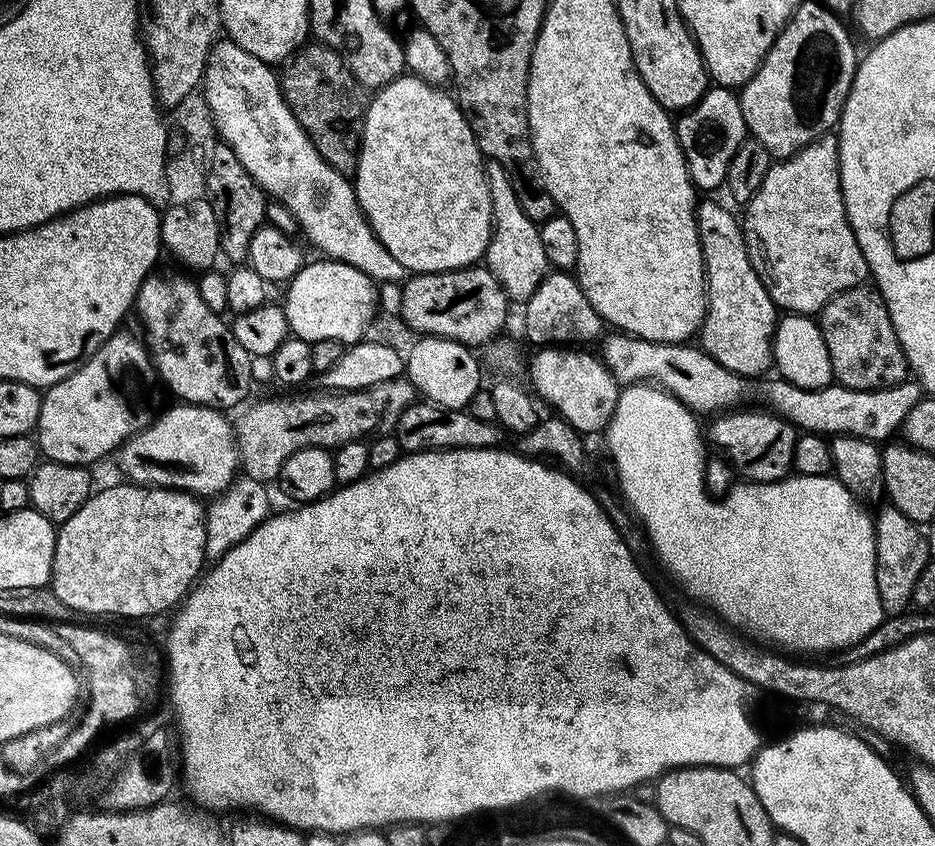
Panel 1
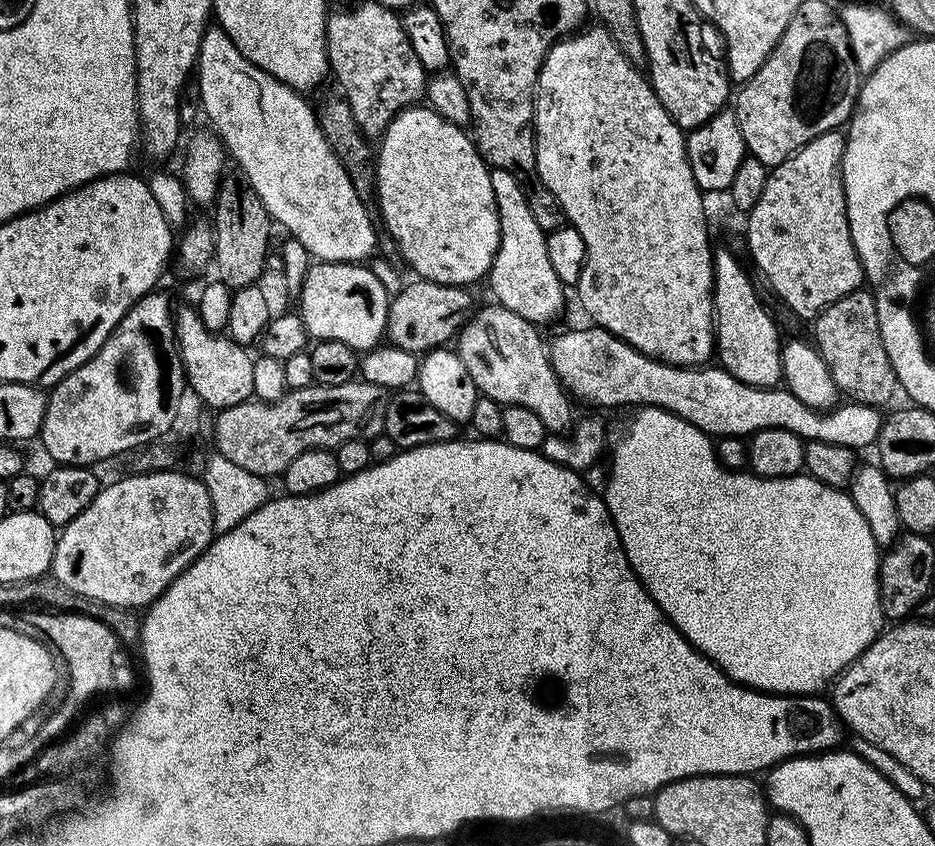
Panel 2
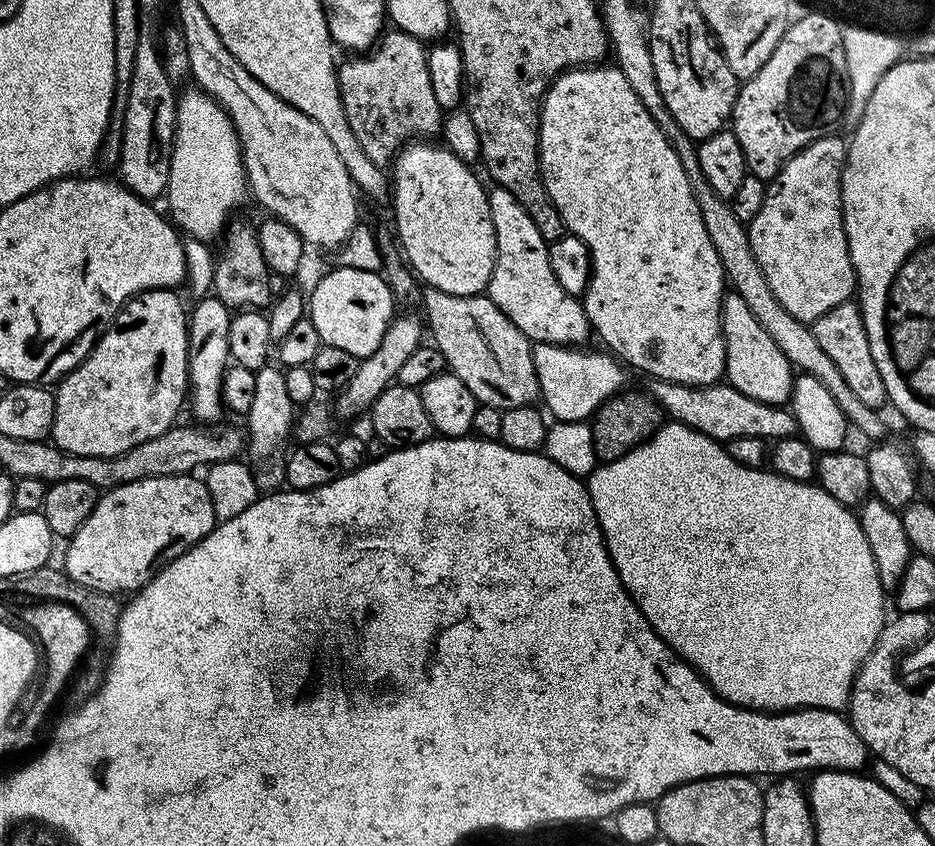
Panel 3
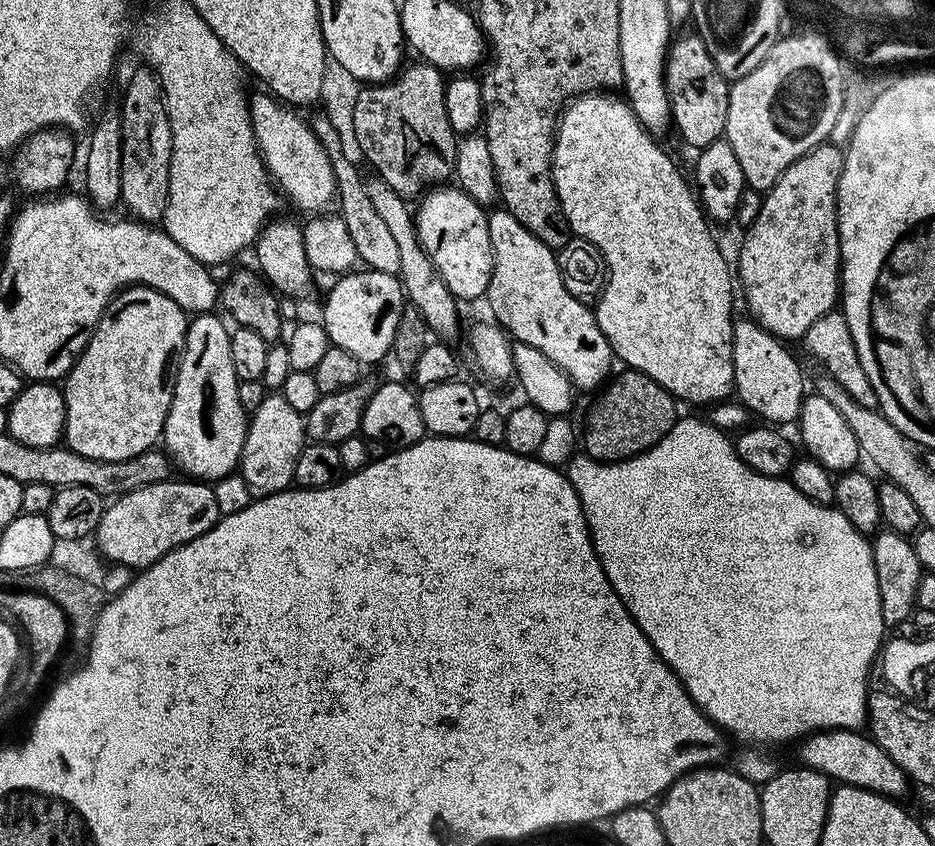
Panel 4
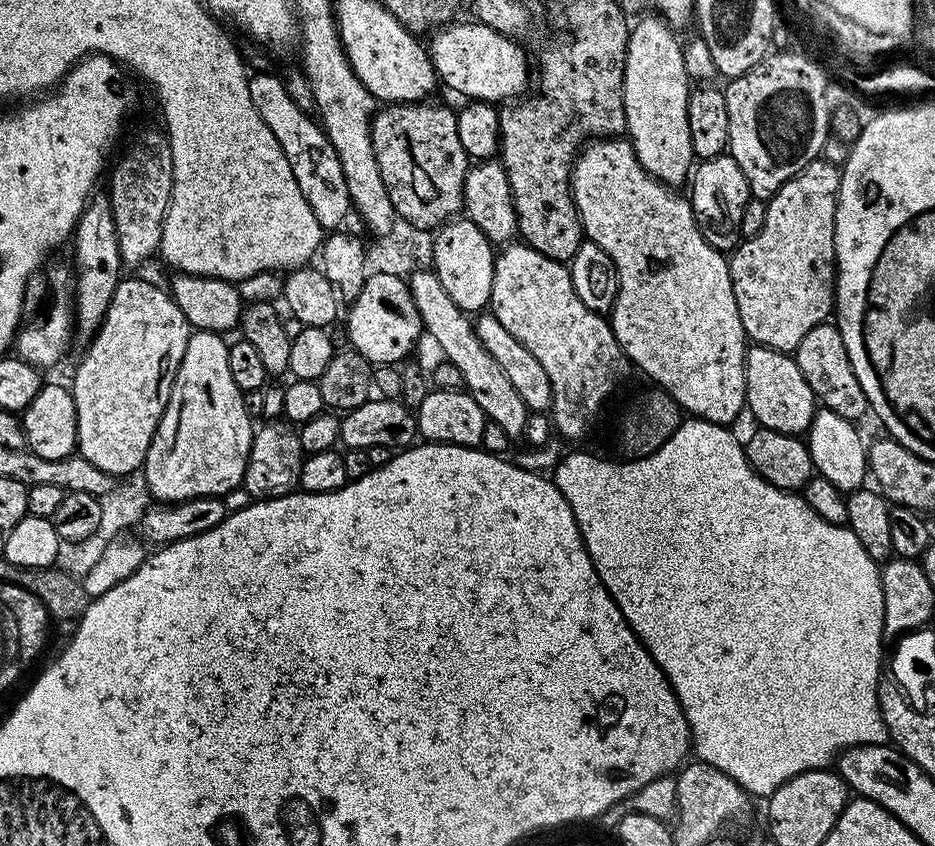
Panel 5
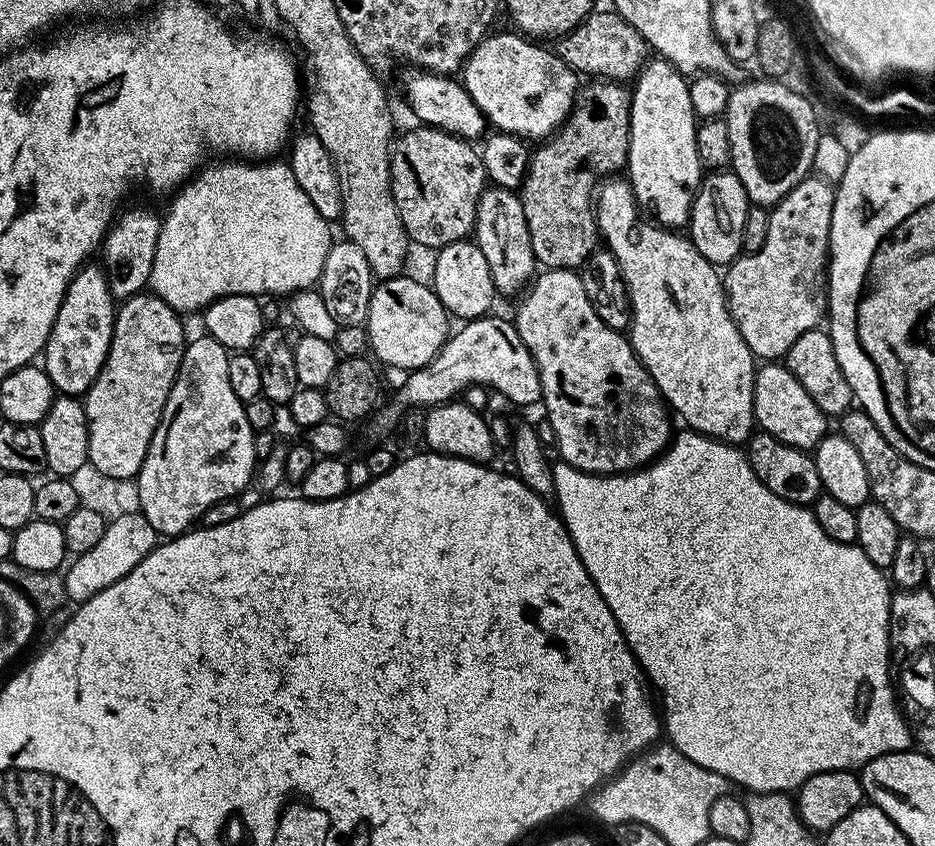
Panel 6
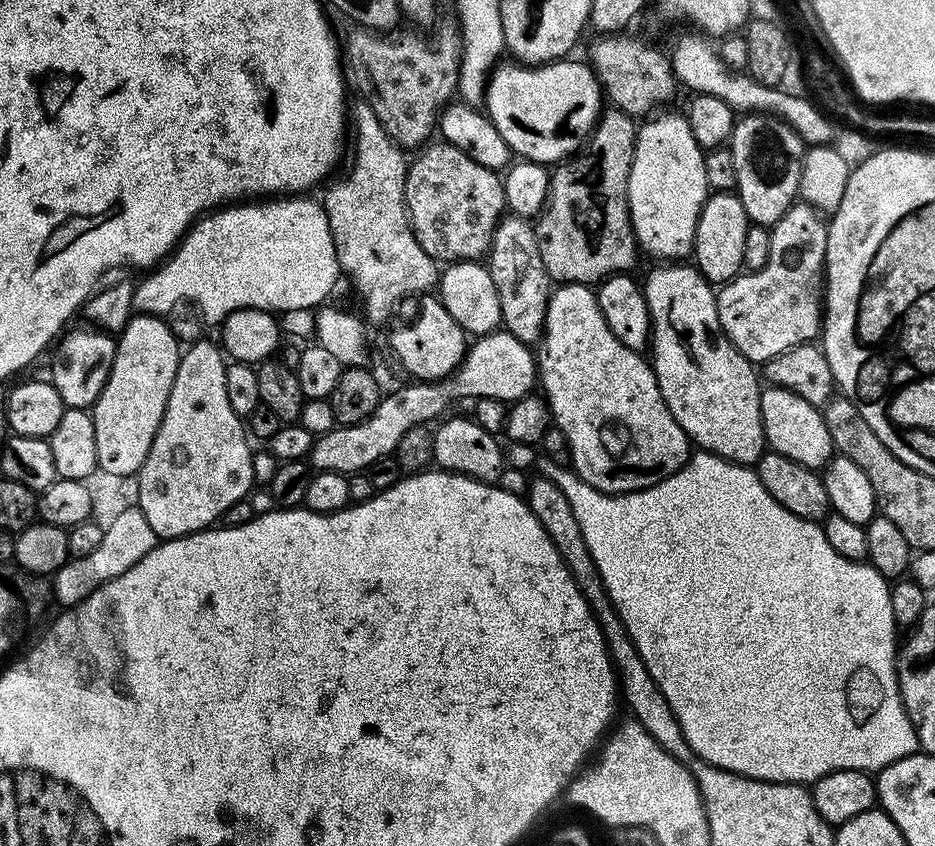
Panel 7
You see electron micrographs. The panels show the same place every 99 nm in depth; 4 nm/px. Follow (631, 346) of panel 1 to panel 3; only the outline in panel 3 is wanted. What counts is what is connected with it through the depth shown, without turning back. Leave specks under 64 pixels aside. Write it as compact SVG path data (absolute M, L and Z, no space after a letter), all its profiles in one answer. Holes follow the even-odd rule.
M532 344L534 373L537 374L543 407L553 412L557 421L578 423L587 421L608 399L625 387L626 368L607 351L580 352L579 347L563 344ZM656 380L653 385L650 395L663 408L663 415L669 421L690 426L711 440L727 442L734 438L758 438L765 442L775 442L797 435L796 419L787 407L746 398L742 390L734 390L727 382L701 388L675 384L669 380Z

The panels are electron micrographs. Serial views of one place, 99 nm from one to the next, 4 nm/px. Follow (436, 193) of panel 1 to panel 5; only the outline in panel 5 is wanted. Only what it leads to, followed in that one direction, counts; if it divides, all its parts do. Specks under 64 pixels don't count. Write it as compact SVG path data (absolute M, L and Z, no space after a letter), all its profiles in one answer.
M453 218L435 233L431 267L438 274L446 294L465 314L476 314L489 307L492 298L492 283L496 269L497 253L486 234L467 218Z

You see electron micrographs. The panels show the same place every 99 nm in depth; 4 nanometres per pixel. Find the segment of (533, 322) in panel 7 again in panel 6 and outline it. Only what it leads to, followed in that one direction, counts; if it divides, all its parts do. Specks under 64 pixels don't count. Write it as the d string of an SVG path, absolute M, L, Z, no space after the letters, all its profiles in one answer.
M485 187L476 211L474 242L486 257L486 266L490 266L490 278L501 297L515 297L521 290L527 289L537 275L534 246L530 246L530 230L526 230L526 214L522 210L519 195L513 189Z

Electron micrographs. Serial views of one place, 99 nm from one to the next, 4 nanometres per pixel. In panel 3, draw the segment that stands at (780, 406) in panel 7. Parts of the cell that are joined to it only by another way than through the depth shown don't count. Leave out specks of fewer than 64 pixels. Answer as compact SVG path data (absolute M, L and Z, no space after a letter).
M733 290L724 297L720 321L726 346L724 374L727 383L734 390L742 390L746 398L754 398L767 404L787 405L792 398L792 363L786 358L786 354L782 354L782 350L778 350L774 338L766 334L766 329L758 323L758 318L750 314L750 306L746 306L746 301Z

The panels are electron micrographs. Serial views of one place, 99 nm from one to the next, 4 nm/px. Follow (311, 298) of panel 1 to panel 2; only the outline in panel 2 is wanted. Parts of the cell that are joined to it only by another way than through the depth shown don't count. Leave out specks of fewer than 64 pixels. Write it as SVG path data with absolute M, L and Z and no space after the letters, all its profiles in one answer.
M313 263L298 303L298 315L304 319L309 337L316 340L337 340L357 350L371 350L381 343L388 326L390 297L371 267L363 263Z

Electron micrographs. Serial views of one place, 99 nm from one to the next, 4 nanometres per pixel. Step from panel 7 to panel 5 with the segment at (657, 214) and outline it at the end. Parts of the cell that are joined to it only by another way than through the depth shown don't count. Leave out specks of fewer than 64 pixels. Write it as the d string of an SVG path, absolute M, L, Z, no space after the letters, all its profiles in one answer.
M655 14L645 15L643 18L631 25L628 34L628 56L624 60L624 122L627 135L630 137L632 149L636 151L638 162L649 172L656 180L669 186L680 186L680 184L689 179L690 173L694 168L694 157L692 147L690 146L690 118L688 117L688 94L690 91L690 79L687 76L686 66L684 65L684 50L681 41L676 41L677 33L659 16Z

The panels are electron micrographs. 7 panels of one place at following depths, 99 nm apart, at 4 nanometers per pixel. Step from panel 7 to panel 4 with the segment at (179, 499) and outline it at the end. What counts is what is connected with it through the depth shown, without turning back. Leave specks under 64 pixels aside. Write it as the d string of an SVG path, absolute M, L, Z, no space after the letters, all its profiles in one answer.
M216 314L191 317L172 380L172 401L164 423L163 447L185 477L217 482L237 471L249 417L238 402L240 381L230 362L230 328Z

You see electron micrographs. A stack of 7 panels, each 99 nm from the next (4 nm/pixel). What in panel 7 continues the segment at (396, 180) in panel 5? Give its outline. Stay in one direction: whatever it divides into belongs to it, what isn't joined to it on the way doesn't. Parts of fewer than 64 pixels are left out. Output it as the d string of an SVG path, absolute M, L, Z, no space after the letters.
M443 142L431 144L429 143L419 153L421 156L416 161L413 159L409 163L406 174L404 201L408 207L408 221L412 224L414 238L418 238L418 246L426 250L431 260L437 262L479 261L487 257L488 250L492 247L492 236L496 232L496 226L506 212L503 179L486 166L478 166L474 158L466 158L466 154L462 154L462 150L458 150L453 144Z

